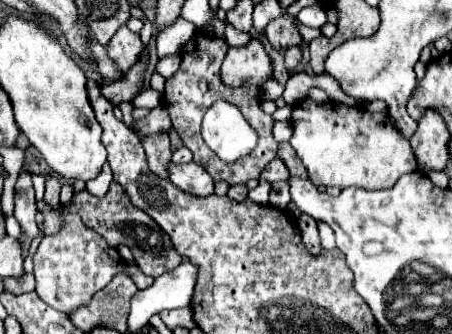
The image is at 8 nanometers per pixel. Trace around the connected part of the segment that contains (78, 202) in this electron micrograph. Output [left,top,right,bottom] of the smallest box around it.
[37,181,181,277]

